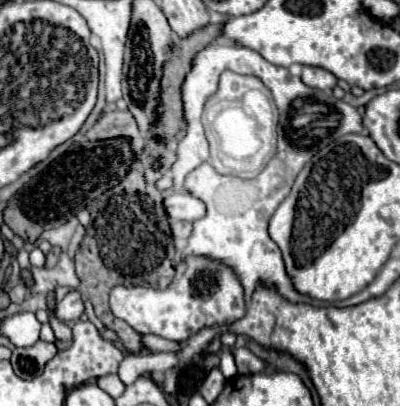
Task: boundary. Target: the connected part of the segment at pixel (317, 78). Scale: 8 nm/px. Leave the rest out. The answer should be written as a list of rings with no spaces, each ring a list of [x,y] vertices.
[[[305,66],[303,68],[303,74],[301,74],[301,80],[311,86],[311,88],[319,88],[319,90],[329,90],[337,84],[337,78],[323,70],[323,68],[313,68],[313,66]]]

